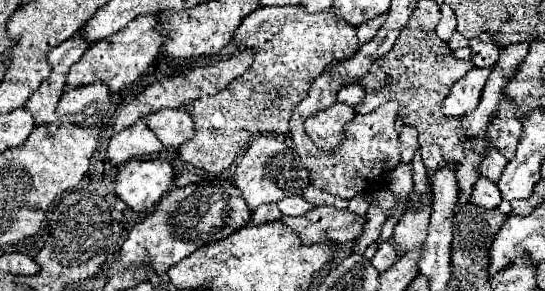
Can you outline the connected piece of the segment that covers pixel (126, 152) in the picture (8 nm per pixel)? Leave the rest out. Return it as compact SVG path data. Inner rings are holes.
M138 120L134 126L112 136L108 156L112 164L124 164L132 158L142 158L148 154L156 154L160 150L162 144L154 136L154 132L146 126L144 120Z

